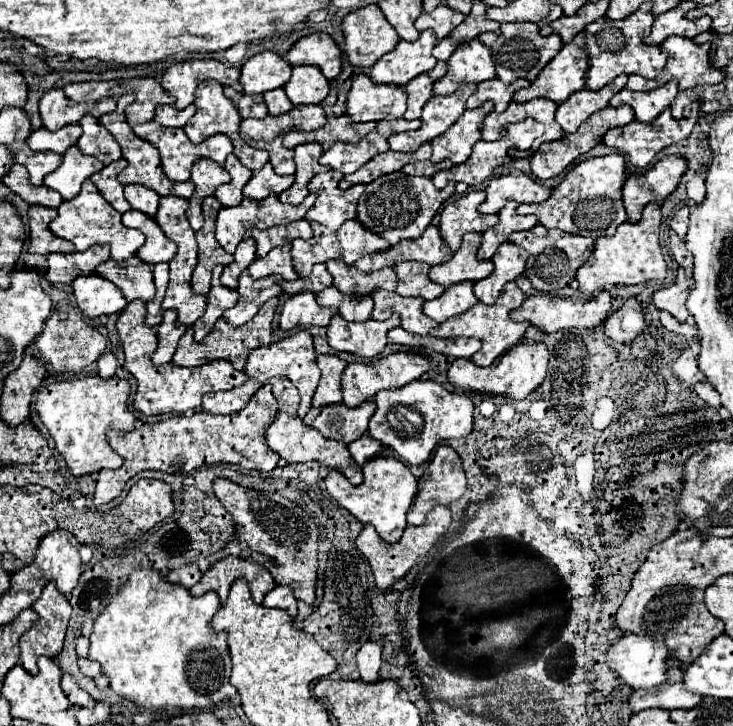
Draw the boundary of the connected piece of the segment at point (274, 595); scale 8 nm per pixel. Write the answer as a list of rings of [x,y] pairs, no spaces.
[[[276,586],[274,590],[270,590],[270,594],[266,594],[262,604],[268,608],[282,608],[292,618],[296,616],[296,598],[288,586]]]

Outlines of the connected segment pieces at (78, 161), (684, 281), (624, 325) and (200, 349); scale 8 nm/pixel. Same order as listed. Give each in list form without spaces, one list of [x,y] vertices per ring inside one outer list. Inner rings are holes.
[[[72,146],[62,154],[62,164],[44,178],[44,186],[60,192],[64,200],[72,200],[80,192],[82,182],[102,168],[104,164],[100,160],[84,156],[76,146]]]
[[[678,268],[677,277],[672,286],[660,288],[654,292],[652,302],[660,310],[668,310],[674,318],[684,322],[688,318],[688,308],[686,308],[686,298],[694,288],[694,280],[687,278],[683,268]]]
[[[628,298],[624,306],[604,322],[606,336],[616,342],[632,342],[644,328],[644,312],[636,298]]]
[[[270,298],[260,310],[258,314],[242,324],[242,326],[230,326],[226,320],[218,320],[214,324],[214,330],[202,340],[202,342],[194,342],[192,340],[192,332],[184,334],[178,342],[178,348],[174,352],[174,358],[172,362],[178,364],[178,366],[202,366],[206,362],[212,362],[212,360],[228,360],[236,370],[242,370],[244,364],[246,364],[246,358],[250,354],[250,350],[258,348],[258,346],[266,346],[272,342],[272,318],[274,318],[274,310],[276,310],[276,304],[278,304],[278,298]]]

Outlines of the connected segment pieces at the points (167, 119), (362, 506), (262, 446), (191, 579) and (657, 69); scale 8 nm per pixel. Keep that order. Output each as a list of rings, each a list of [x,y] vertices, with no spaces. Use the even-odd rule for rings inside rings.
[[[190,104],[190,106],[184,108],[184,110],[178,110],[178,108],[174,108],[174,106],[158,106],[154,120],[156,120],[158,124],[162,124],[162,126],[182,128],[182,126],[194,116],[194,112],[196,112],[196,106],[194,106],[194,104]]]
[[[384,456],[368,460],[362,466],[362,472],[364,472],[364,482],[360,486],[352,486],[340,472],[330,470],[326,476],[328,494],[342,508],[346,508],[356,520],[360,520],[362,524],[374,526],[384,542],[390,542],[390,544],[398,542],[406,528],[406,512],[418,492],[416,478],[406,468],[406,464],[402,464],[396,458],[384,458]]]
[[[264,384],[240,412],[226,416],[210,416],[206,412],[180,414],[154,424],[146,422],[124,434],[112,434],[112,442],[114,450],[130,464],[130,474],[140,470],[190,474],[194,468],[218,462],[238,464],[244,470],[270,472],[276,468],[280,458],[268,448],[264,432],[270,422],[274,422],[276,412],[278,404],[272,396],[272,386]]]
[[[186,564],[186,566],[178,568],[178,570],[172,570],[172,572],[166,576],[168,582],[180,584],[180,586],[184,586],[184,588],[194,586],[200,578],[202,578],[202,574],[200,574],[200,570],[198,570],[196,564]]]
[[[644,2],[636,12],[632,12],[624,20],[600,18],[600,20],[594,20],[590,26],[586,26],[584,34],[586,34],[586,48],[590,58],[588,80],[586,80],[588,90],[600,90],[618,74],[640,74],[644,78],[656,78],[662,72],[668,54],[662,48],[644,44],[644,38],[650,34],[650,28],[654,22],[650,8],[652,8],[652,2]]]

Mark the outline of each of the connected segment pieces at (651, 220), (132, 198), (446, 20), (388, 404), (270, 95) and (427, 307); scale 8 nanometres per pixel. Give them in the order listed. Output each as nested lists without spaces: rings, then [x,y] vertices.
[[[652,202],[644,208],[640,222],[636,224],[624,222],[612,236],[598,238],[592,260],[588,260],[576,272],[580,292],[594,294],[608,284],[642,284],[648,280],[664,280],[666,262],[658,244],[658,228],[660,228],[660,208],[658,204]]]
[[[126,184],[124,194],[126,194],[126,200],[130,202],[130,206],[134,210],[140,210],[140,212],[150,214],[150,216],[156,214],[160,196],[154,190],[150,190],[146,186],[140,186],[140,184]]]
[[[442,4],[442,6],[438,6],[436,10],[432,10],[432,12],[428,12],[428,14],[422,12],[422,14],[418,16],[418,20],[414,22],[414,26],[416,26],[420,32],[426,30],[426,28],[432,28],[434,34],[436,34],[436,38],[442,40],[442,38],[446,38],[446,36],[450,34],[450,30],[454,30],[464,18],[466,18],[464,14],[460,14],[460,12],[452,10],[452,8],[448,8],[446,4]]]
[[[416,380],[402,388],[380,390],[374,398],[376,412],[370,420],[370,436],[398,452],[408,464],[422,464],[440,440],[462,438],[472,432],[474,404],[466,394],[444,390],[438,382]]]
[[[274,88],[274,90],[268,90],[262,94],[264,96],[264,102],[268,106],[268,114],[272,116],[278,116],[278,114],[284,114],[288,110],[292,110],[292,102],[288,100],[284,88]]]
[[[462,282],[444,290],[442,296],[424,302],[424,314],[436,322],[444,322],[472,308],[478,298],[472,292],[472,282]]]

